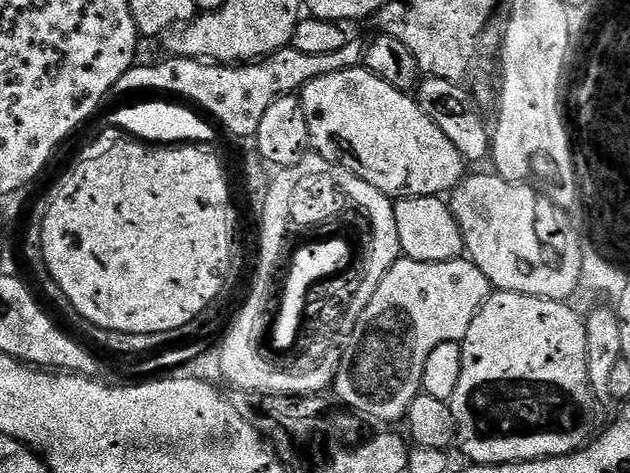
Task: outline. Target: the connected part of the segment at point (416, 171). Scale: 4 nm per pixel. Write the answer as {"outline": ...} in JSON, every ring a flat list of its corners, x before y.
{"outline":[[364,66,360,68,352,68,351,70,339,70,335,74,327,74,323,78,315,78,315,82,307,82,307,86,301,89,299,99,303,106,303,114,307,114,307,130,309,131,309,146,314,153,321,155,333,164,340,164,347,171,353,172,364,182,369,182,375,186,375,190,379,190,390,199,398,200,407,197,429,197,440,196,452,193,467,176,466,161,461,159,459,150,455,150,455,146,451,146,451,138,447,138,447,134,443,134,443,130,439,130,439,126,435,126,435,122,431,122,431,118,427,118,427,114,423,114,423,110,418,106,416,99,408,92,400,92,395,90,395,86,391,86,387,82,383,82,383,78,379,78,375,74,371,74]]}

